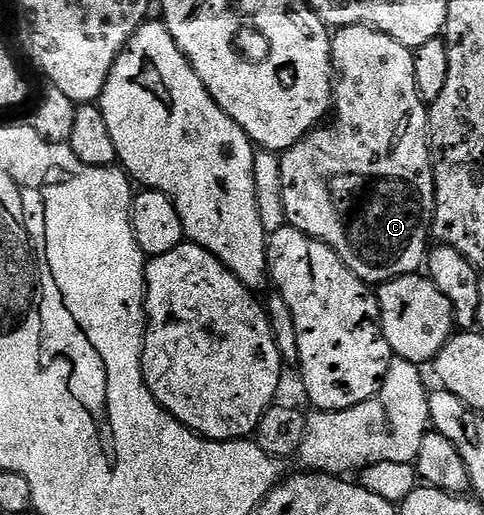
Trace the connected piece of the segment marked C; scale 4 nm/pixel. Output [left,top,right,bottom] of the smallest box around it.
[280,24,436,286]

